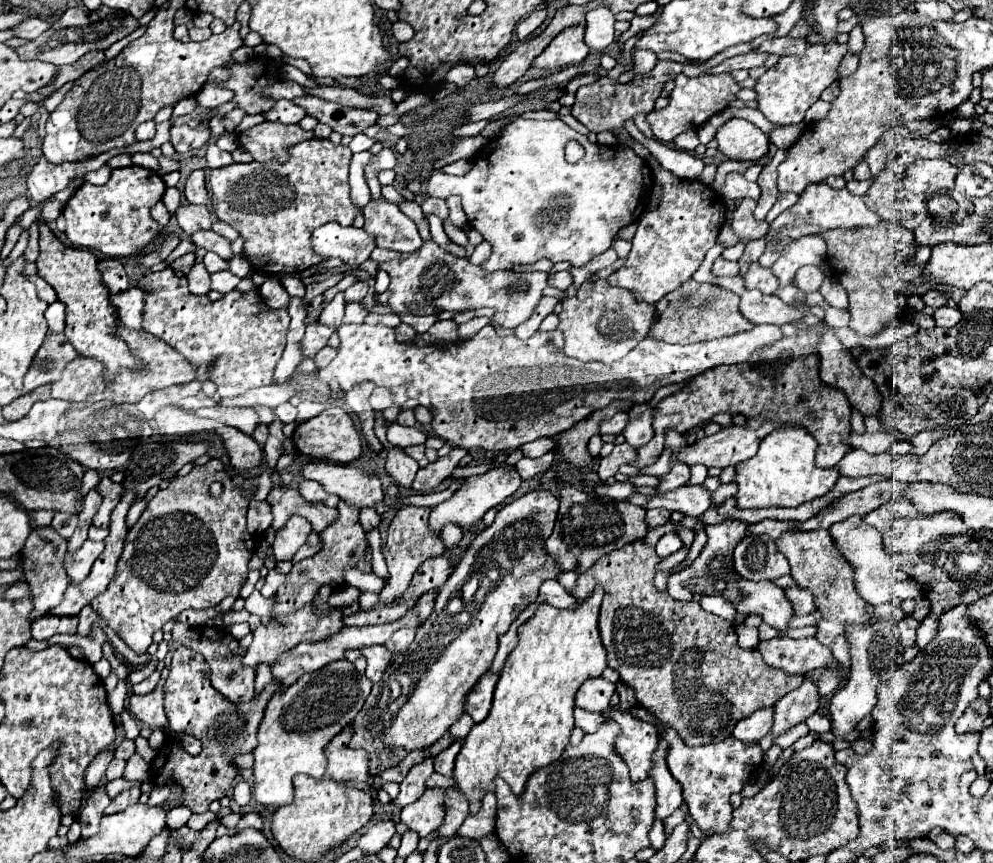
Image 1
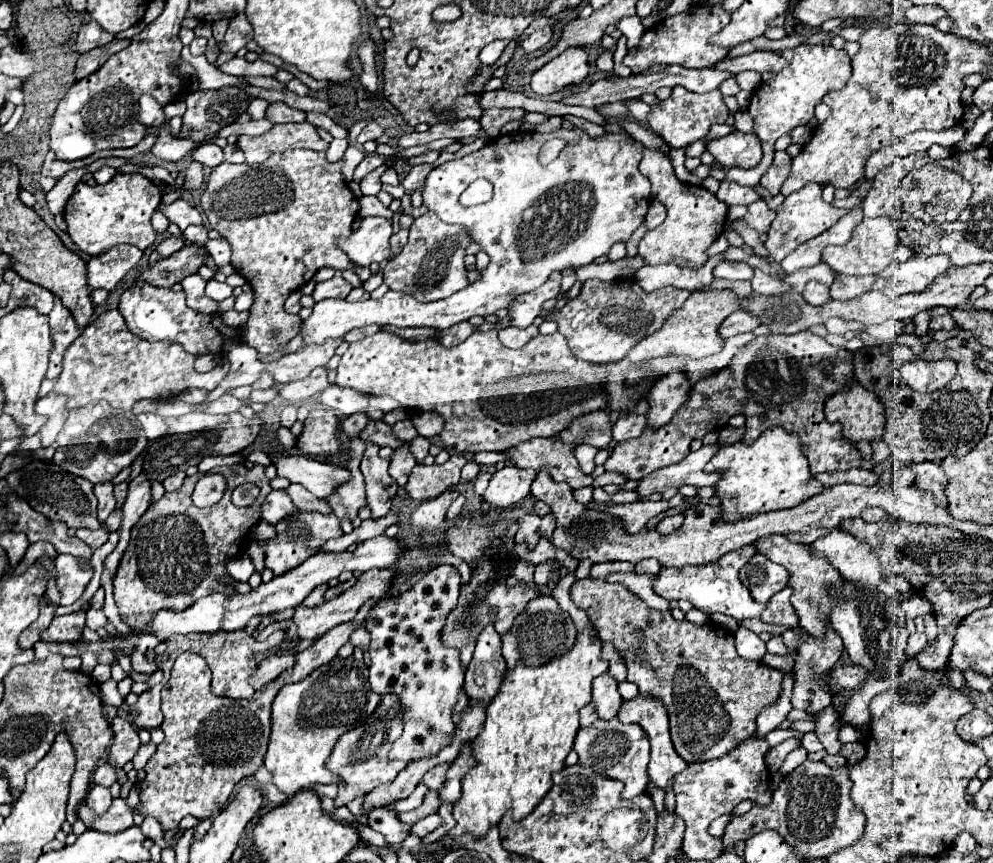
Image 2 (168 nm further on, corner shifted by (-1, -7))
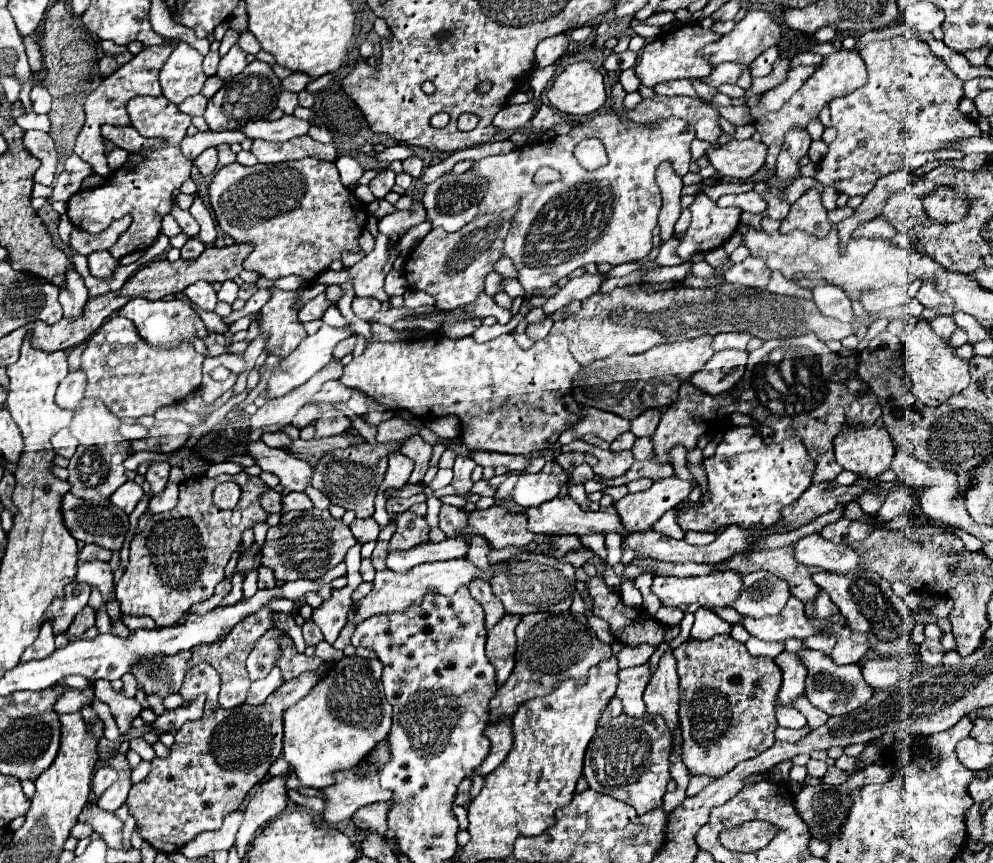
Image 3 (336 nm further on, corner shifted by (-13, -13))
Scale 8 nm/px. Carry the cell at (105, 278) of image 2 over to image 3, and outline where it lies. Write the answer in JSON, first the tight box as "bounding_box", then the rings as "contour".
{"bounding_box":[87,252,119,278],"contour":[[[91,252],[87,260],[89,260],[89,270],[95,278],[107,278],[119,266],[119,262],[109,252]]]}

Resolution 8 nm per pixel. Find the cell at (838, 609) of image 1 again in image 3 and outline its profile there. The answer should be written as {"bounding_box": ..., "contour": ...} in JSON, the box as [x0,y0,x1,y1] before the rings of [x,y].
{"bounding_box":[717,548,821,602],"contour":[[[777,548],[777,550],[759,550],[759,552],[747,552],[737,554],[731,560],[725,560],[717,564],[717,570],[735,570],[741,576],[751,574],[755,570],[765,570],[775,574],[777,578],[785,580],[791,588],[791,594],[799,598],[801,602],[813,602],[819,588],[811,580],[811,574],[821,572],[819,568],[807,568],[799,564],[793,558],[793,548]]]}

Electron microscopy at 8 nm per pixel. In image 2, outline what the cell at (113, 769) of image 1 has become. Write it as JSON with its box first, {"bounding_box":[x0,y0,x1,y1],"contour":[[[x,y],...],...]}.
{"bounding_box":[93,762,117,786],"contour":[[[107,762],[97,766],[97,770],[93,772],[93,782],[95,784],[103,784],[103,786],[111,786],[113,782],[117,782],[117,774],[115,774],[115,768],[109,766]]]}

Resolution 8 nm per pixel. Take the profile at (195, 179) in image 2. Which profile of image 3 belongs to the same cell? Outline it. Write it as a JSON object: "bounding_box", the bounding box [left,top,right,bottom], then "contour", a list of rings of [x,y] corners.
{"bounding_box":[193,148,217,176],"contour":[[[207,148],[205,152],[201,152],[201,154],[193,160],[193,166],[197,166],[203,176],[213,174],[213,172],[217,170],[217,148]]]}

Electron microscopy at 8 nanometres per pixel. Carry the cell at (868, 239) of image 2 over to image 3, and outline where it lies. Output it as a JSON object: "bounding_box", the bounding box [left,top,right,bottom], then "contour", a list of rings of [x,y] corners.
{"bounding_box":[853,216,897,240],"contour":[[[877,216],[867,224],[859,224],[859,228],[853,232],[855,238],[887,238],[887,240],[891,240],[895,234],[897,230],[883,216]]]}

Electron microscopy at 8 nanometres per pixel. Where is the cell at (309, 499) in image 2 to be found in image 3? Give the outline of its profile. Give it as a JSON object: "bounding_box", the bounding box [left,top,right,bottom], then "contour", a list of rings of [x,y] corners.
{"bounding_box":[283,492,313,512],"contour":[[[289,492],[283,496],[283,512],[287,510],[311,510],[313,502],[303,492]]]}

